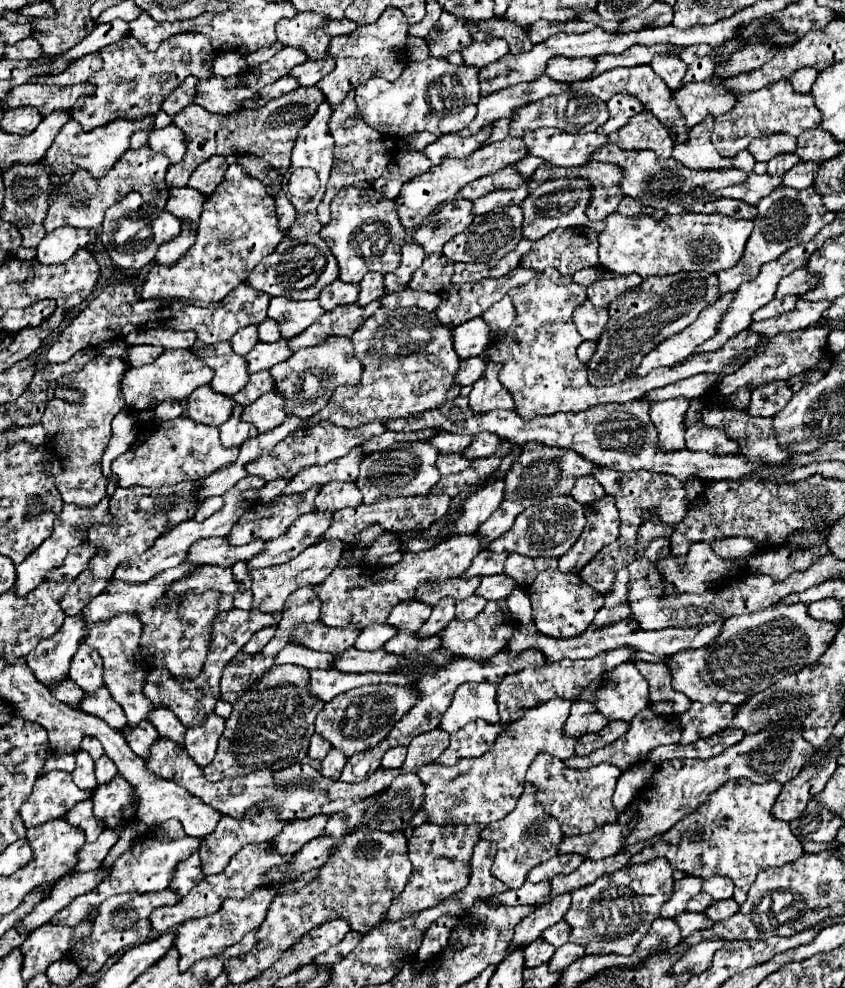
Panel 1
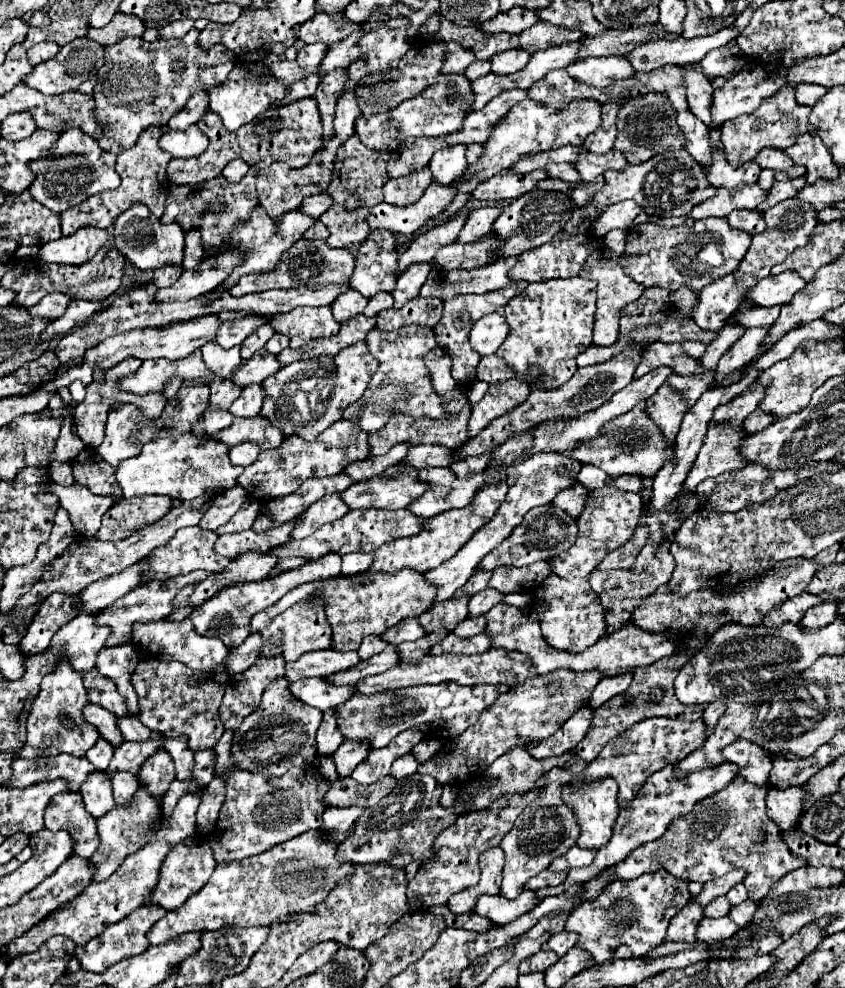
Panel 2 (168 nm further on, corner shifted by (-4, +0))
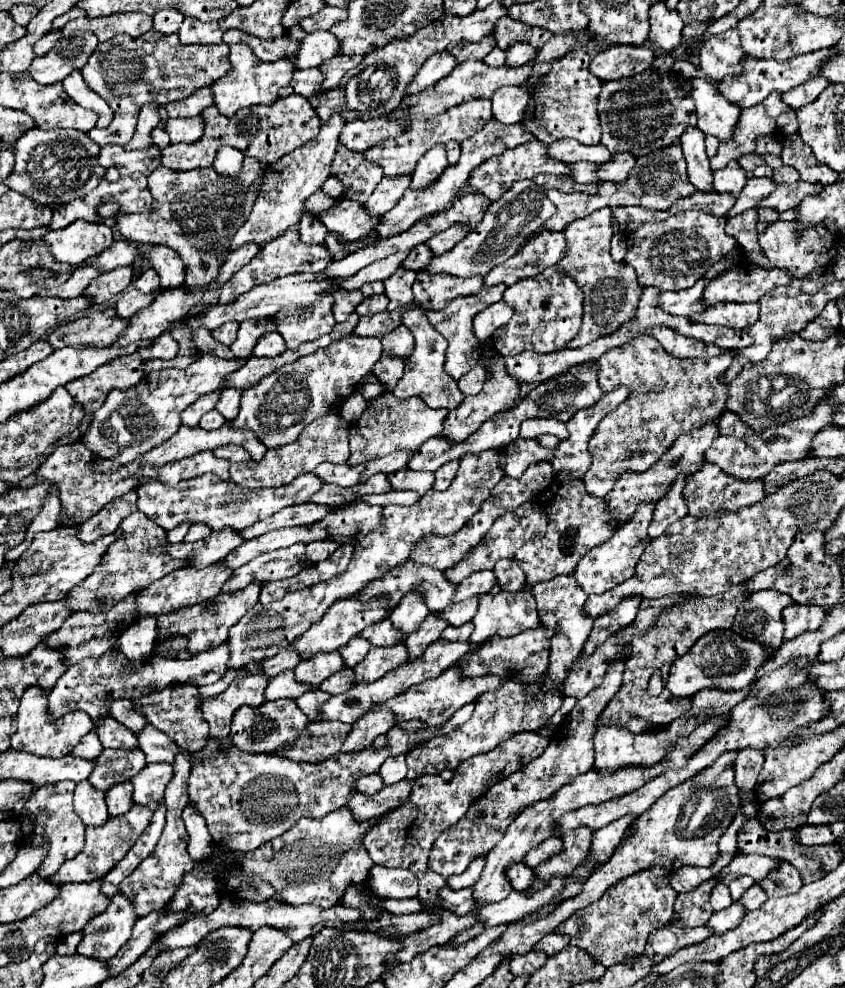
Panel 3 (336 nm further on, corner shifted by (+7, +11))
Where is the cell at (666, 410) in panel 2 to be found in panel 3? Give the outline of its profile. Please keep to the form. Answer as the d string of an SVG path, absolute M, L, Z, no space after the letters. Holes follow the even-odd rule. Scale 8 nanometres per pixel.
M650 335L636 337L618 349L606 351L598 359L602 369L602 391L610 391L616 385L626 385L630 389L630 397L602 419L590 439L588 449L592 453L592 465L584 475L586 491L594 497L606 497L626 469L646 471L666 453L666 449L640 449L642 439L656 437L662 447L670 447L678 435L686 433L686 429L694 429L702 417L714 417L718 409L724 413L728 389L714 385L714 377L718 377L722 369L728 369L732 359L732 351L710 357L708 361L678 359L666 353L666 349Z

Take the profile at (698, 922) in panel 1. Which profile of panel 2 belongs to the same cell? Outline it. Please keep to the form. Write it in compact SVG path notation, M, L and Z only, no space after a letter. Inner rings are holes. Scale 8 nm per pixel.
M727 916L717 918L717 920L703 918L697 928L697 940L705 942L705 944L715 944L715 942L721 942L721 940L735 936L737 930L739 930L739 926L733 924L733 920L729 920Z

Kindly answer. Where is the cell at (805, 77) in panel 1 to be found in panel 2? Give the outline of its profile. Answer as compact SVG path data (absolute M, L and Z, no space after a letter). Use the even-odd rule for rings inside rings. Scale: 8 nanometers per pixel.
M797 84L795 86L797 104L801 104L801 106L813 106L821 96L825 96L825 92L827 92L827 88L817 86L817 84Z

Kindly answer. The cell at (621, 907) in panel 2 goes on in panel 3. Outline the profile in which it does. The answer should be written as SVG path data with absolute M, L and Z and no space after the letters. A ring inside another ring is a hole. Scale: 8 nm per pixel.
M648 867L612 885L600 901L572 913L562 925L558 925L556 931L568 933L572 937L572 945L586 949L596 961L610 967L622 963L626 955L636 957L644 953L650 931L670 923L676 895L678 893L670 887L670 871L662 867Z

